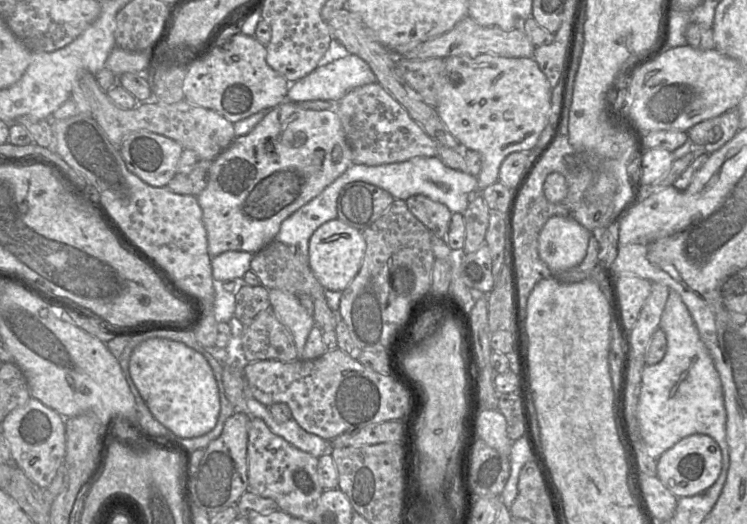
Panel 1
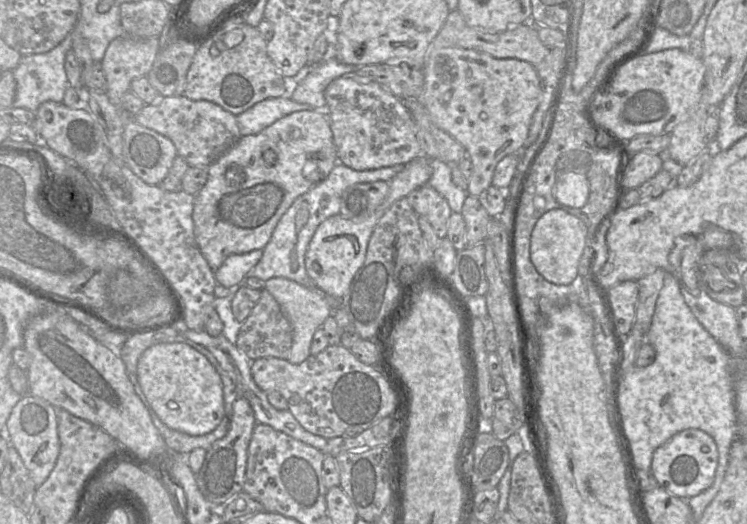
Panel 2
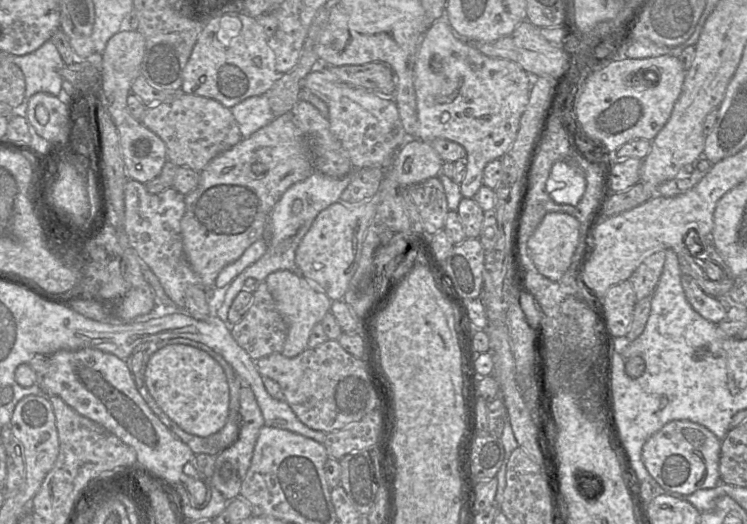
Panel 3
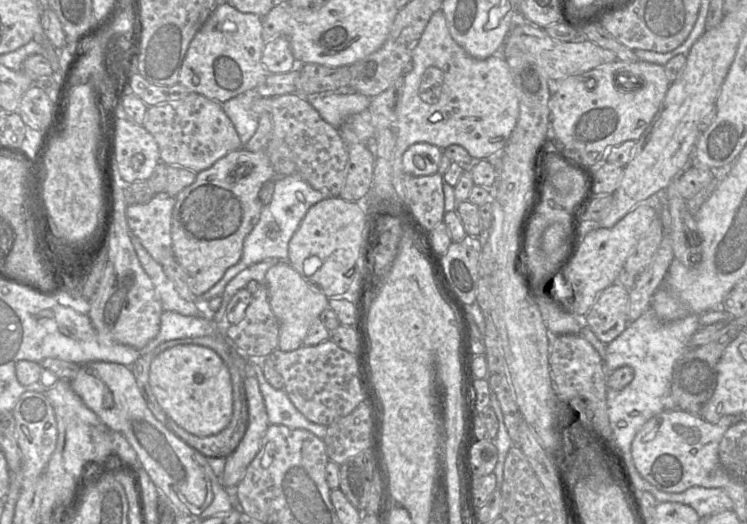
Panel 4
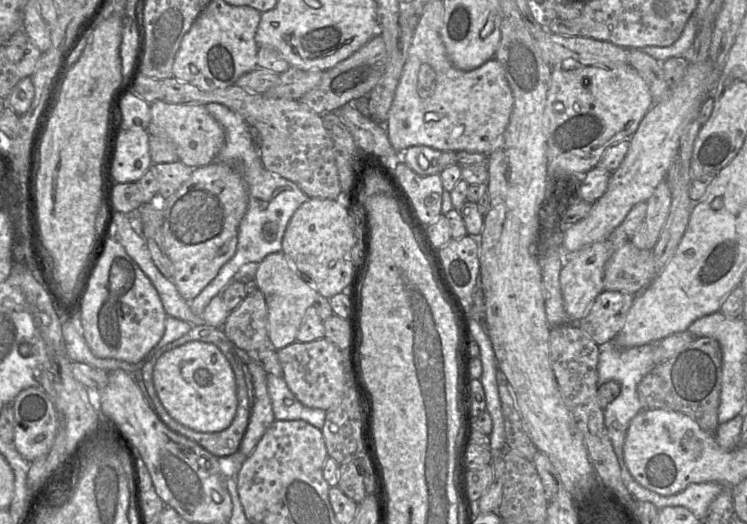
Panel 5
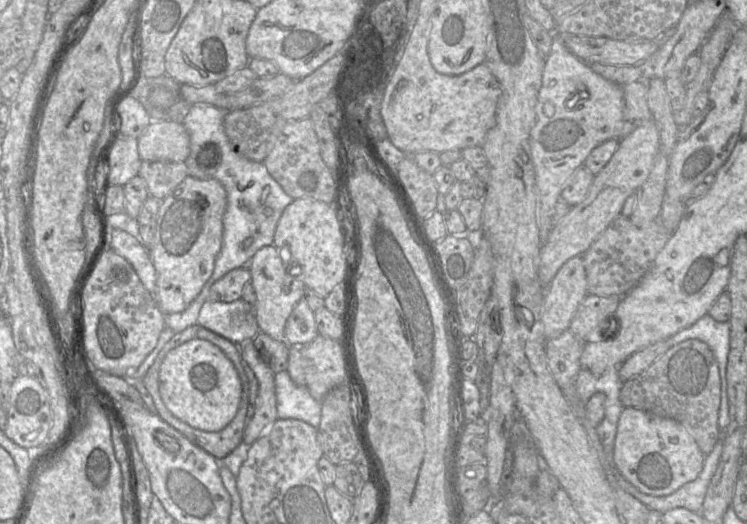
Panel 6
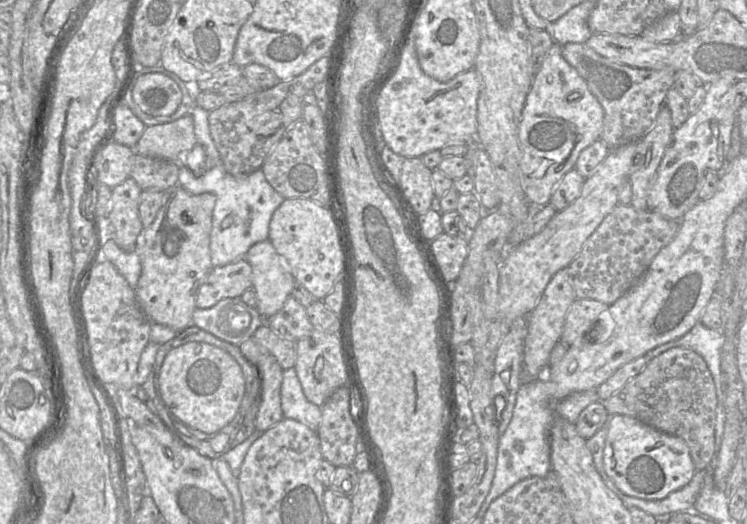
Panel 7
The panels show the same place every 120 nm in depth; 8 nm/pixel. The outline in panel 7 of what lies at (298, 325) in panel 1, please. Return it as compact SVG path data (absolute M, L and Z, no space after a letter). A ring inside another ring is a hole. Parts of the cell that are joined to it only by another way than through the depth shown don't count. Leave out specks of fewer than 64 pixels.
M269 239L252 245L246 252L245 259L252 268L252 287L256 292L256 308L264 320L276 314L284 305L286 299L291 296L294 276L285 270L286 260L280 256Z

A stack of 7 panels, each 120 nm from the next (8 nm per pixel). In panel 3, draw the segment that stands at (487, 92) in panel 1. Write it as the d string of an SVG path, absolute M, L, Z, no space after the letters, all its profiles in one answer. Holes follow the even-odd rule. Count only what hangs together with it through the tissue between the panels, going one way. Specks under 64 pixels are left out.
M446 16L439 17L427 29L419 42L414 68L418 127L417 138L429 141L442 138L456 142L466 150L466 174L459 184L463 197L473 198L483 186L486 165L500 159L516 139L520 119L528 105L533 77L517 63L503 58L489 57L458 37Z

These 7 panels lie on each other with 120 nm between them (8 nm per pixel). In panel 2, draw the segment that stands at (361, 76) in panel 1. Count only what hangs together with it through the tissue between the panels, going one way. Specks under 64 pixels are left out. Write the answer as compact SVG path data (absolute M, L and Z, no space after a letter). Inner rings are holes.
M331 58L327 61L323 61L318 65L311 67L305 77L297 84L294 91L289 92L289 97L296 102L305 103L311 105L315 110L326 110L326 99L324 91L329 83L345 74L354 75L355 68L360 66L353 66L345 64L339 61L337 58Z

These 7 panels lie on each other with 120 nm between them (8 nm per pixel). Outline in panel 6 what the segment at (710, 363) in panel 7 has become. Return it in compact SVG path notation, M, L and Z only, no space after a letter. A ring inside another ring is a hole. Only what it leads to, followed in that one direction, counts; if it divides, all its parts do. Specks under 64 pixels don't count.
M705 314L691 326L680 330L665 340L668 341L669 346L674 346L688 339L697 339L705 342L712 350L718 363L721 383L718 428L723 431L729 423L726 367L730 349L730 323L729 321L718 322L710 315Z

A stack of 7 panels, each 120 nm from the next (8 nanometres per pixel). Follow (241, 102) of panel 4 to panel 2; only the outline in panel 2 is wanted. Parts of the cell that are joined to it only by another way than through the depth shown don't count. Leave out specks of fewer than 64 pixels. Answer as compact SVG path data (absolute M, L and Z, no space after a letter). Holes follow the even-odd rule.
M289 97L264 99L236 116L241 136L254 135L278 119L301 110L315 110L311 105L299 103Z

